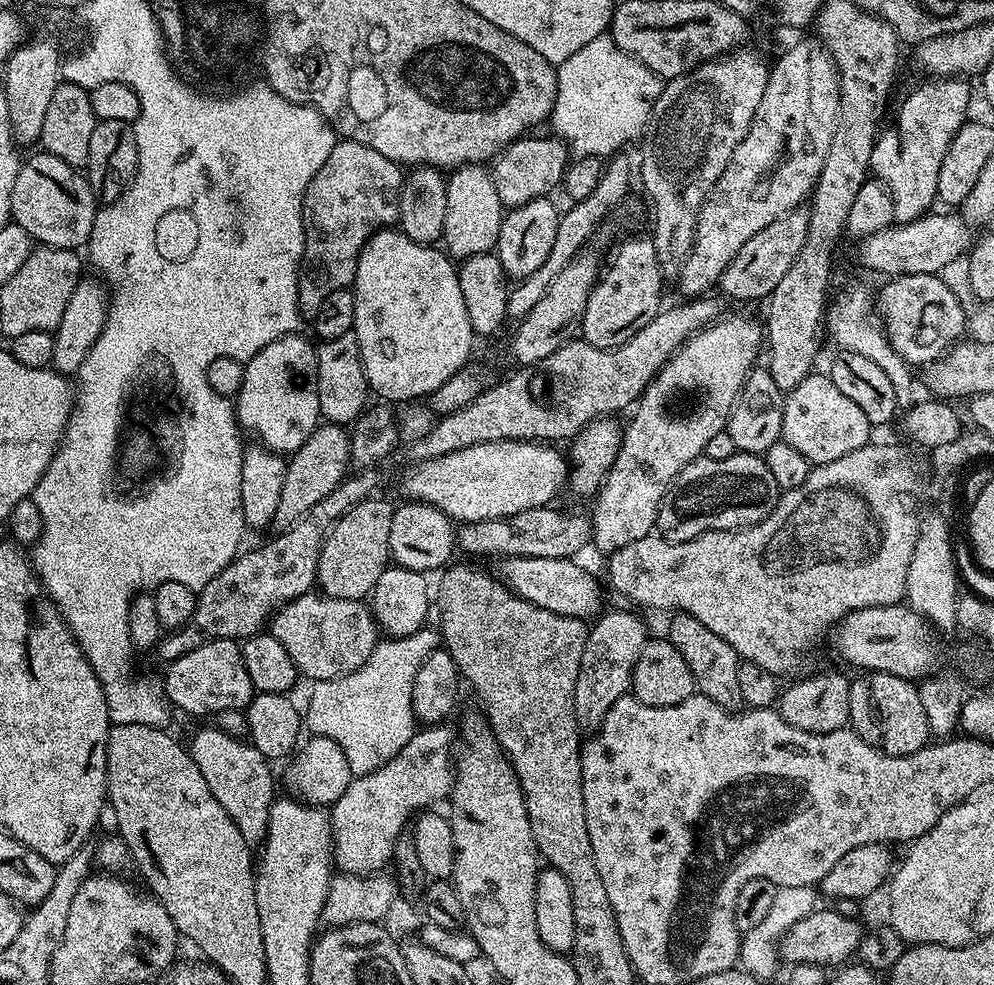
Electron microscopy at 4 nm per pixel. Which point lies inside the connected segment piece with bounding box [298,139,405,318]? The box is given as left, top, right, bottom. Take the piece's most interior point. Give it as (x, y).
(357, 192)

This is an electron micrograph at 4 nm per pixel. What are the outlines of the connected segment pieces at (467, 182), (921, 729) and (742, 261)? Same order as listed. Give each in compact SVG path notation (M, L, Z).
M466 164L463 168L455 169L446 180L446 226L442 244L447 255L453 261L463 262L471 256L493 251L505 211L491 171L484 164Z
M869 672L861 675L860 681L855 681L850 690L850 727L853 732L858 733L870 746L880 749L887 756L905 756L906 754L914 754L920 748L925 747L929 743L930 733L928 723L926 722L926 710L922 710L922 698L920 697L919 687L913 681L906 678L898 678L894 674L886 674L885 672Z
M801 206L787 212L778 222L766 226L766 230L758 230L742 250L730 262L720 275L719 291L724 291L732 300L760 300L763 301L782 282L782 277L790 266L794 266L794 258L806 246L806 234L808 233L809 209Z

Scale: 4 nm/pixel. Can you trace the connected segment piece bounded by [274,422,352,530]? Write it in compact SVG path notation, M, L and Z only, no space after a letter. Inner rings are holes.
M321 423L312 437L298 451L291 453L287 461L275 527L278 526L280 530L290 528L306 514L310 514L310 510L314 510L314 506L318 506L326 494L333 492L346 479L351 464L352 438L349 429L338 424Z

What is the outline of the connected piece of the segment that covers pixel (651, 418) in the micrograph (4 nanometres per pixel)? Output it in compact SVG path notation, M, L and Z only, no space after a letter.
M728 316L725 320L719 320L691 336L680 347L680 351L661 366L635 405L636 413L633 414L628 428L626 424L623 429L616 461L595 497L596 509L590 512L591 543L594 548L596 544L597 550L604 552L603 554L617 552L622 550L622 546L630 546L630 542L638 542L653 535L660 518L660 506L676 477L691 460L697 459L703 453L706 442L710 442L714 434L723 432L728 427L728 416L740 397L740 389L757 363L756 355L759 354L760 348L762 352L766 328L761 321L759 324L748 316Z

